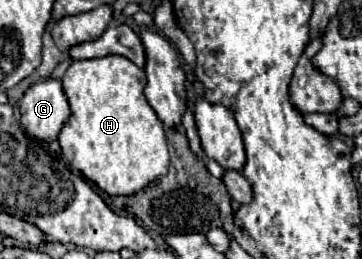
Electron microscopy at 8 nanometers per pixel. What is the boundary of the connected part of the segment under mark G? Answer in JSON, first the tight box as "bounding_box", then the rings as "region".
{"bounding_box":[20,78,70,142],"region":[[[46,78],[30,86],[20,100],[20,114],[20,124],[30,136],[44,142],[56,140],[70,118],[60,80]]]}

